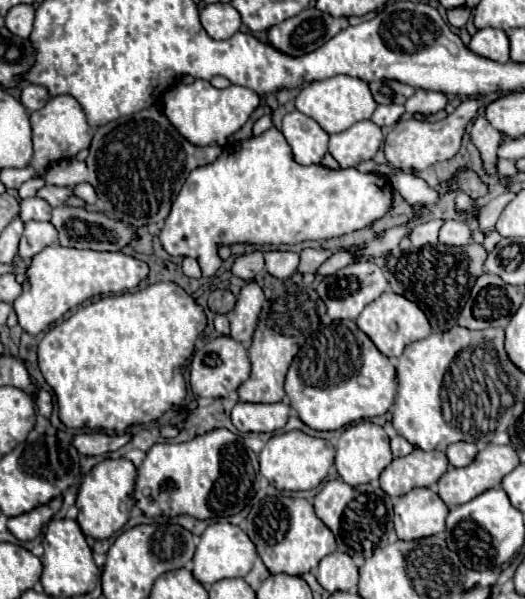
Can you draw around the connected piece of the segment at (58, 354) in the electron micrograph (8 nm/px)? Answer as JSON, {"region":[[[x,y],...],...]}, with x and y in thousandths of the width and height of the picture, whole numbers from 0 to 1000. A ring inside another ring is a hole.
{"region":[[[299,472],[257,489],[196,496],[97,546],[78,566],[70,593],[74,616],[105,653],[116,706],[131,716],[173,713],[238,723],[250,710],[299,703],[330,676],[345,676],[352,666],[349,606],[368,589],[390,543],[390,523],[364,492],[333,472]]]}

